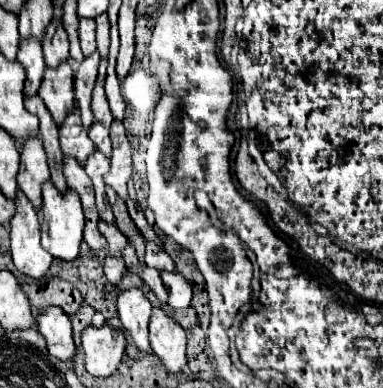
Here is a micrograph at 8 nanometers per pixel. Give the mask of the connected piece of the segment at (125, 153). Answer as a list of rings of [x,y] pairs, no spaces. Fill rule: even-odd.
[[[114,120],[110,126],[110,138],[112,138],[112,156],[110,156],[110,172],[104,176],[106,184],[116,190],[116,194],[126,200],[128,190],[126,182],[132,176],[132,148],[126,138],[124,126],[120,120]]]

